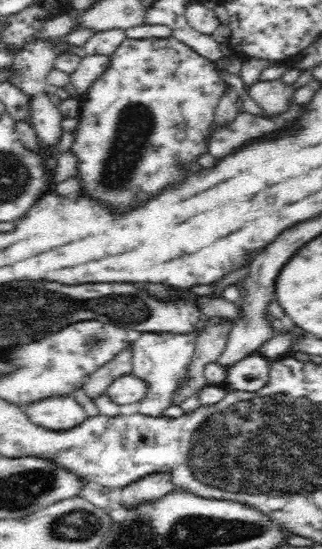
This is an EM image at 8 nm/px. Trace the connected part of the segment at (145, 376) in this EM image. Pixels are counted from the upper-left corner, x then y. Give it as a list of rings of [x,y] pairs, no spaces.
[[[199,320],[187,333],[141,332],[133,342],[133,373],[131,374],[147,382],[148,395],[145,400],[140,401],[141,414],[161,417],[162,411],[173,405],[173,392],[186,376],[186,367],[194,354],[195,343],[203,331],[204,321]]]

